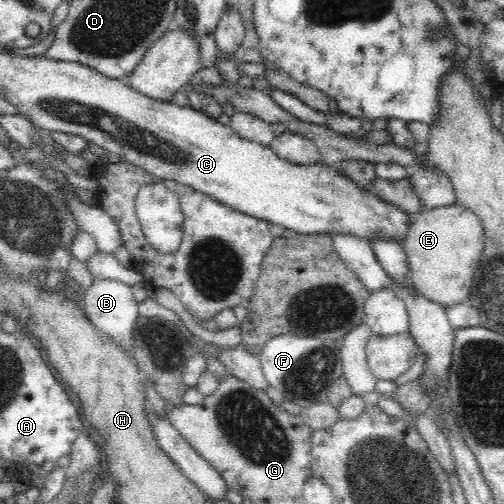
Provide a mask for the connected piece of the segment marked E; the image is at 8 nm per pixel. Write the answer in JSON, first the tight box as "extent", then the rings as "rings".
{"extent":[400,203,484,308],"rings":[[[453,203],[422,210],[410,218],[410,226],[400,243],[406,251],[412,283],[418,293],[444,308],[468,302],[484,248],[484,229],[478,215]]]}

